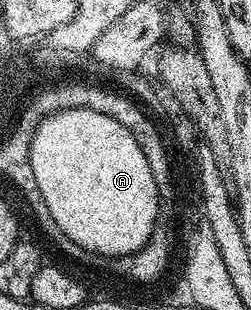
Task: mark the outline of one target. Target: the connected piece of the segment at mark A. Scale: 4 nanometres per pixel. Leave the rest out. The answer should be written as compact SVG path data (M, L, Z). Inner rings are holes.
M63 109L60 113L50 115L33 135L30 147L30 167L33 169L33 177L38 183L38 191L46 203L46 207L49 208L49 213L55 223L58 223L61 231L74 243L78 243L79 247L84 248L86 252L99 254L104 258L130 255L153 240L152 232L156 229L156 216L159 213L161 216L162 204L159 201L158 178L153 175L148 159L149 154L136 142L132 132L122 123L118 123L118 119L114 119L110 115L98 115L98 111L90 111L89 109Z

